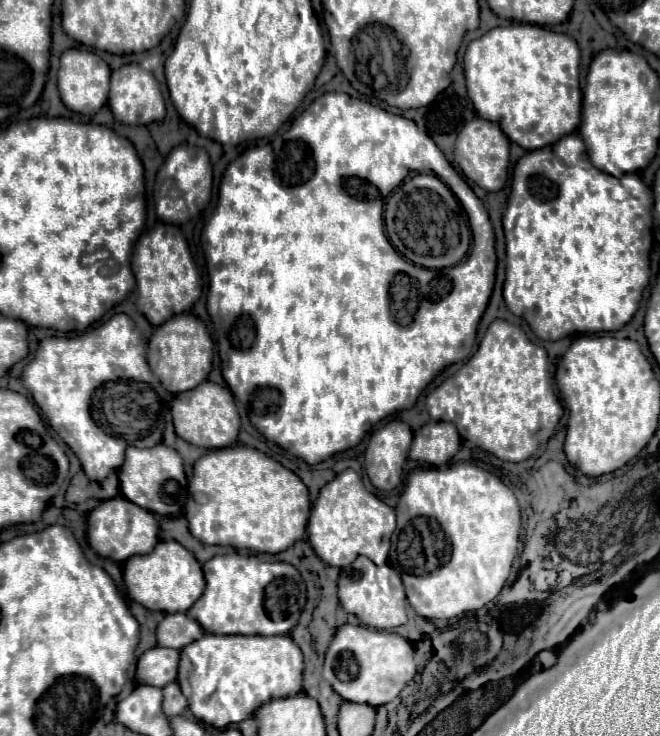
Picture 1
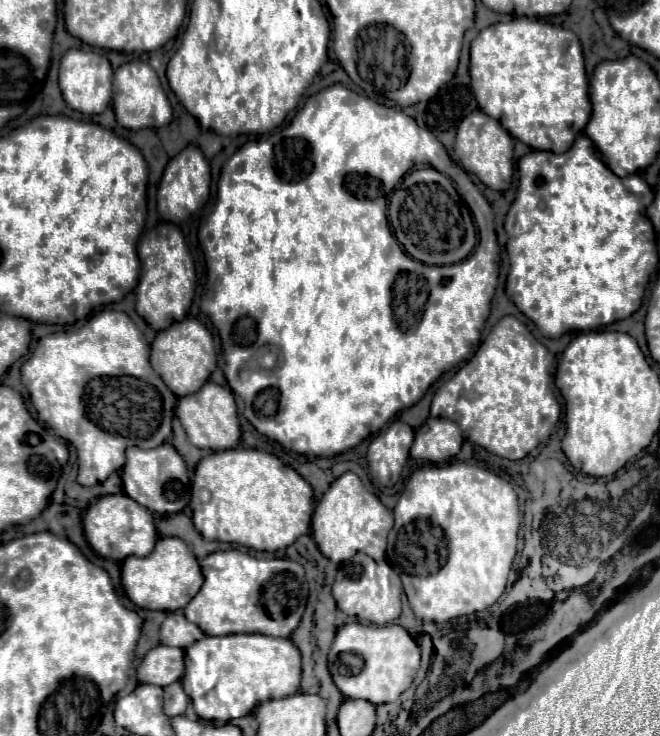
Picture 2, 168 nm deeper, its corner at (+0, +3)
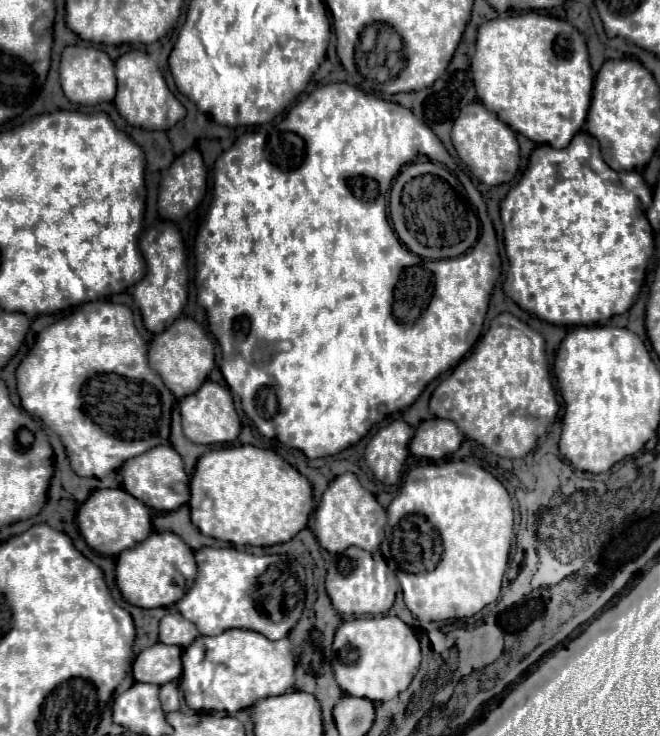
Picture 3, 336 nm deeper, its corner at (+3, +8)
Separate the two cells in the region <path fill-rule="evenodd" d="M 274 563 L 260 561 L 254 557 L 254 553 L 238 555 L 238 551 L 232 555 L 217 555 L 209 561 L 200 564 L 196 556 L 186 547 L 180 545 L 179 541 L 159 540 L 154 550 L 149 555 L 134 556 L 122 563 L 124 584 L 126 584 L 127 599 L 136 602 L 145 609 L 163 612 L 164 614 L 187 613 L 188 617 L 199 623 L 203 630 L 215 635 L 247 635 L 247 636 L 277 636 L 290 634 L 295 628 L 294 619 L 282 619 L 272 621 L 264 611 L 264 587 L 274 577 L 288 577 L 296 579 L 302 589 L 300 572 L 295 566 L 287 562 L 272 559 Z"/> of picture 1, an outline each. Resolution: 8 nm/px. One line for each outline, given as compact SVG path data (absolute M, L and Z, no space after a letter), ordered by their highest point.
M159 540L149 555L130 557L122 563L122 567L128 601L152 611L164 614L187 613L205 589L200 562L179 541Z
M254 553L238 555L217 555L201 564L205 577L205 589L202 596L194 602L187 611L188 617L199 623L203 630L215 635L247 635L247 636L277 636L290 634L295 628L294 619L272 621L264 611L264 587L274 577L288 577L296 579L302 589L300 572L295 566L287 562L272 559L274 563L260 561Z

